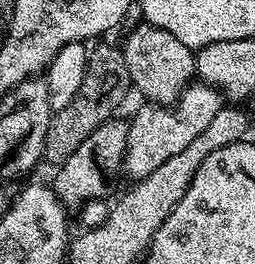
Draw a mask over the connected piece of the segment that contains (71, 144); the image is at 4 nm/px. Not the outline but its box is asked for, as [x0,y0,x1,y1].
[44,44,131,167]

